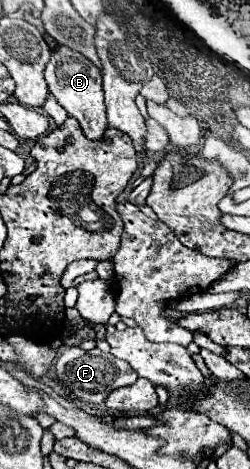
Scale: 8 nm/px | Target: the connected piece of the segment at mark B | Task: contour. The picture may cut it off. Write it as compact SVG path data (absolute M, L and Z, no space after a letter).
M60 46L52 52L50 62L46 64L46 82L50 94L58 100L58 104L68 112L68 116L76 118L84 130L84 136L90 140L98 140L104 136L108 128L106 110L104 110L104 92L102 92L102 74L100 70L82 54Z

